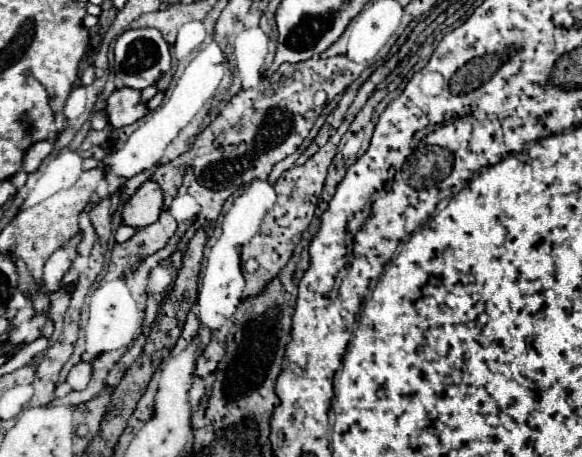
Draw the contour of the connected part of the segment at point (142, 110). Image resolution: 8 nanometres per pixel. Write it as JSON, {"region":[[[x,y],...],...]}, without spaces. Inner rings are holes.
{"region":[[[122,88],[122,90],[112,92],[112,96],[108,98],[106,114],[114,128],[124,128],[128,124],[134,124],[142,116],[146,116],[148,108],[146,108],[146,104],[140,102],[138,90]]]}

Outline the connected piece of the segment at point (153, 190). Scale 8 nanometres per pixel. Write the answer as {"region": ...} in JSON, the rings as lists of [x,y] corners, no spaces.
{"region":[[[146,180],[124,204],[122,224],[132,228],[144,228],[158,220],[162,210],[162,190],[156,182]]]}

